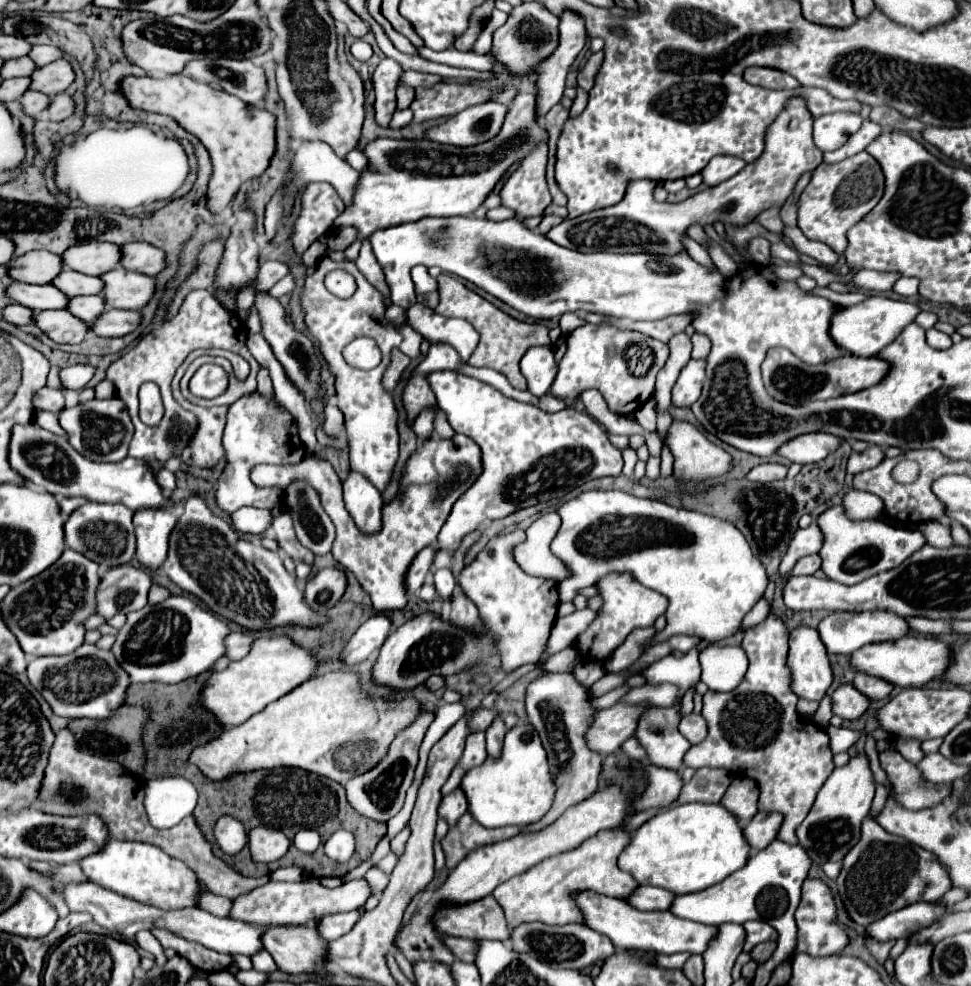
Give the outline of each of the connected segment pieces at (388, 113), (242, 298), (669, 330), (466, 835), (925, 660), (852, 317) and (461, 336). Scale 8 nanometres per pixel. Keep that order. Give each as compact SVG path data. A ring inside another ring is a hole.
M383 58L373 74L373 90L375 90L375 112L377 112L377 124L387 126L395 108L397 108L397 82L401 78L403 70L401 66L391 60Z
M241 290L239 292L239 298L237 298L237 316L247 322L247 316L251 312L251 306L253 306L253 292L251 290Z
M679 314L679 316L671 316L665 320L657 320L657 322L633 322L627 328L653 336L661 342L667 342L671 336L675 336L675 334L683 332L687 326L691 326L691 322L693 322L691 314Z
M469 814L463 816L463 820L457 822L457 826L449 828L447 836L443 838L441 846L447 858L447 868L453 870L469 852L475 848L481 848L479 844L495 844L501 840L509 840L511 836L517 836L521 832L519 826L505 826L505 828L483 828L477 824Z
M905 636L895 642L875 642L865 644L855 654L851 654L851 666L857 672L883 678L891 684L909 688L909 686L925 686L937 676L943 674L943 670L949 666L951 656L951 644L933 640L933 638L921 638L921 636Z
M871 296L861 304L849 306L849 308L839 308L839 312L831 320L831 338L849 350L855 356L877 356L885 346L895 342L895 338L907 328L907 324L915 322L917 314L921 308L911 302L903 300L891 300L885 296Z
M413 304L407 310L407 324L415 328L429 344L453 346L463 364L467 364L479 342L479 334L467 320L439 316L423 304Z

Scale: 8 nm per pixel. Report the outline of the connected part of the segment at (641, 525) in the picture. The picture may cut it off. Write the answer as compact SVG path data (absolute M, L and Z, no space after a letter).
M591 490L565 502L559 510L563 520L559 534L551 542L551 550L569 568L571 578L559 584L559 602L571 602L581 588L595 584L607 572L631 572L643 586L669 598L667 626L655 634L651 644L657 644L671 634L697 634L709 642L725 640L741 630L745 614L763 596L767 574L763 564L751 554L745 536L719 518L669 506L661 500L635 498L621 490Z

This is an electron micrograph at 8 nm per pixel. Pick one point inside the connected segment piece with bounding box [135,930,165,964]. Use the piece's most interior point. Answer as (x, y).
(146, 940)

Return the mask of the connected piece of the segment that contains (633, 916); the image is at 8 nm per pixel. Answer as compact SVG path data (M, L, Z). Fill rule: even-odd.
M591 890L571 892L571 898L577 902L579 910L583 910L585 924L603 936L607 934L607 938L615 944L617 950L653 950L657 954L675 954L675 952L701 954L707 948L707 942L717 932L715 926L689 922L673 916L671 912L641 912L629 906L625 900L609 898Z

